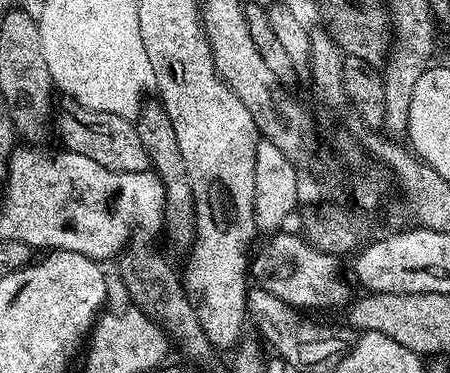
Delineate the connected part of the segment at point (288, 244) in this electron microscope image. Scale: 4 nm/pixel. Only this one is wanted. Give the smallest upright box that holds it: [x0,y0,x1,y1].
[252,230,335,308]

